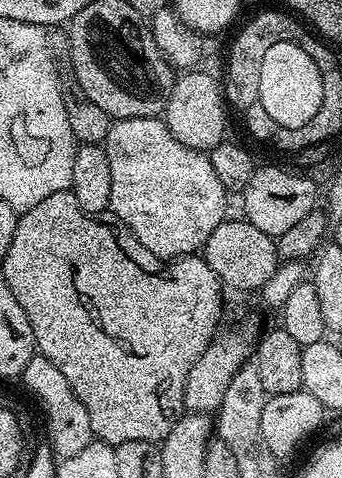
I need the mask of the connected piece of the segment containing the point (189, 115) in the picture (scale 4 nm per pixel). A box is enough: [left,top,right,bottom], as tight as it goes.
[162,70,228,153]

